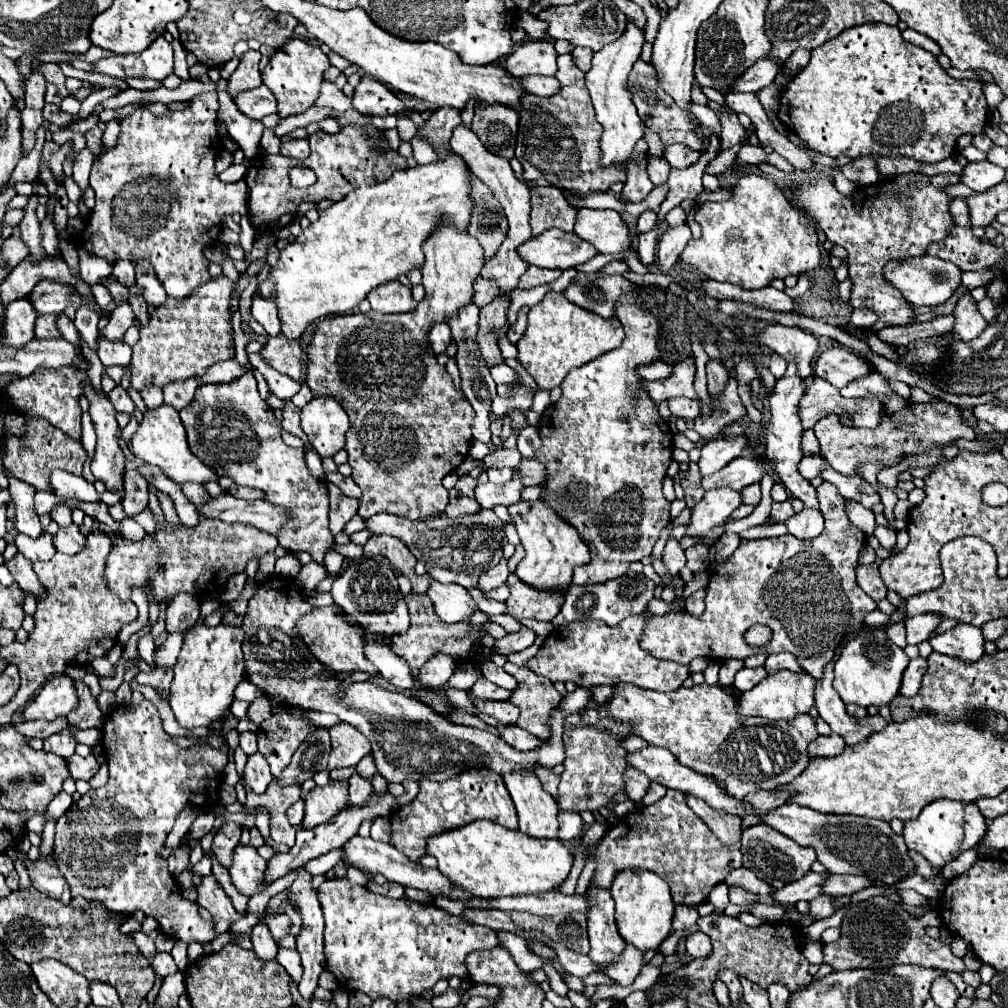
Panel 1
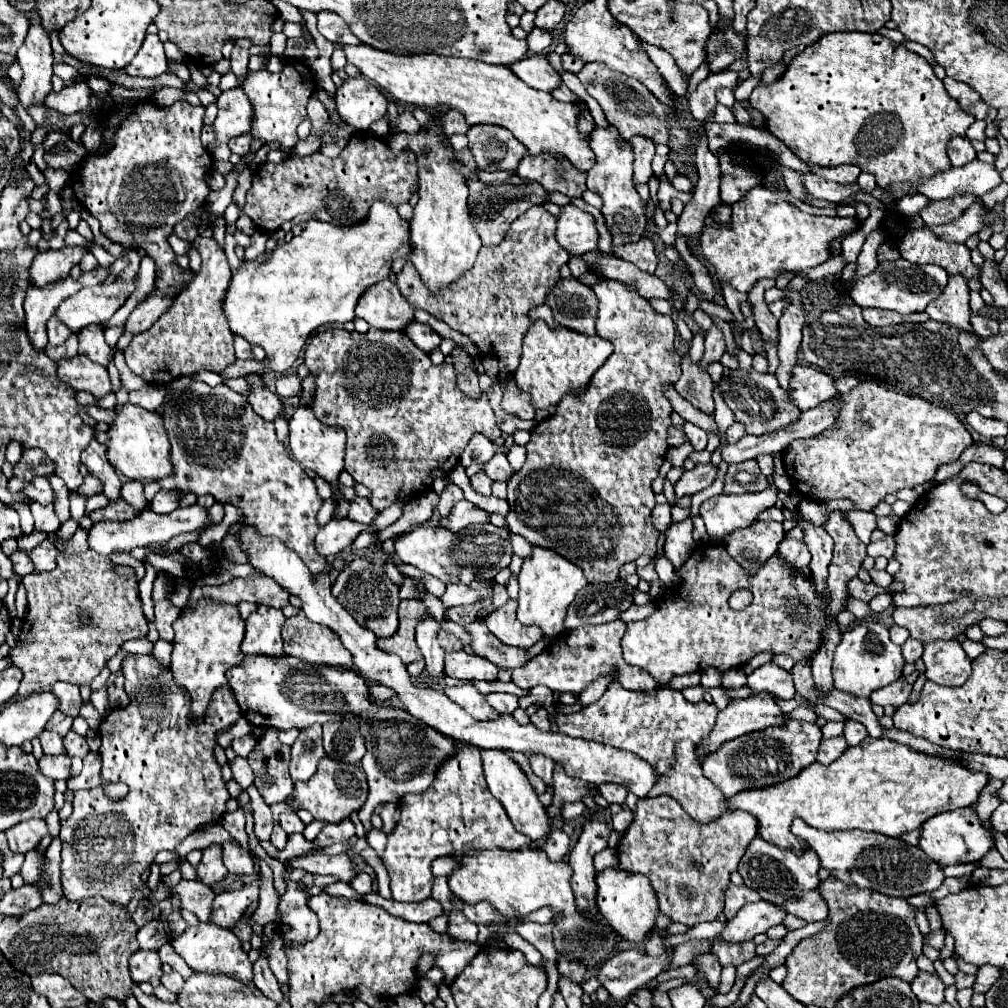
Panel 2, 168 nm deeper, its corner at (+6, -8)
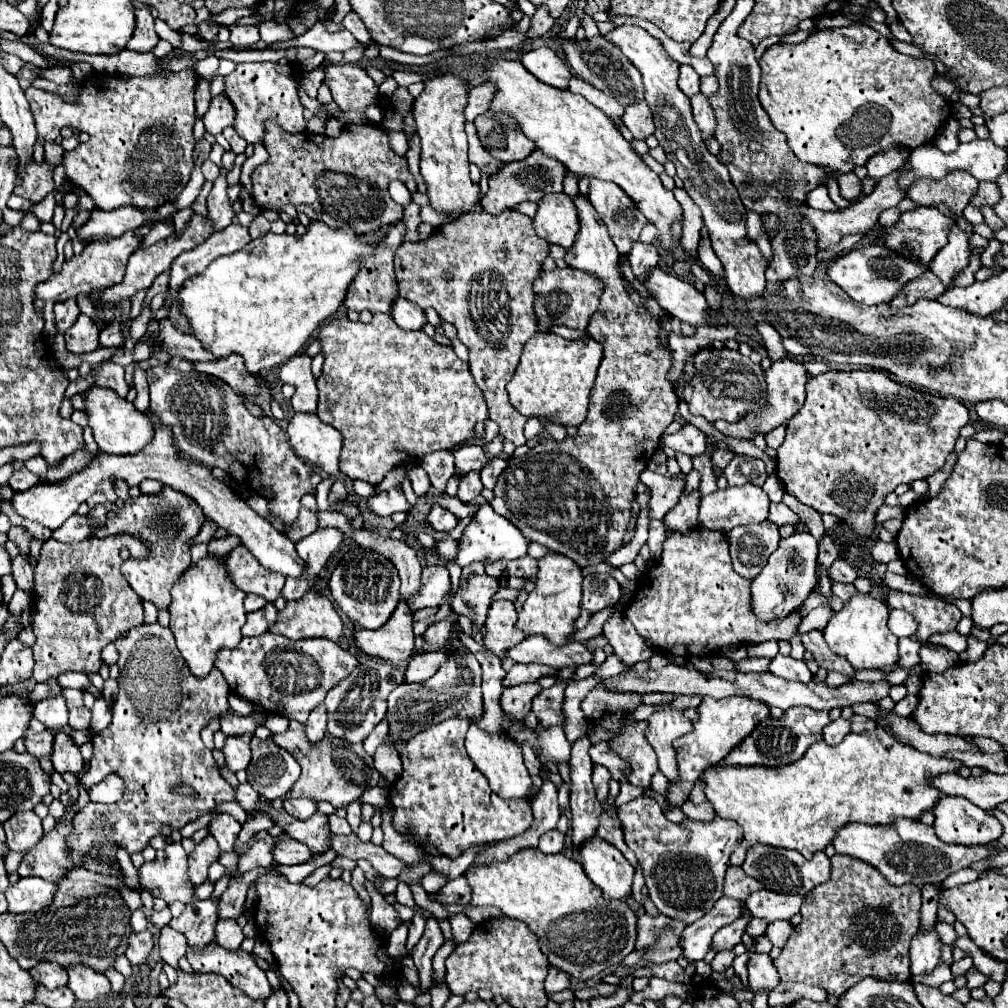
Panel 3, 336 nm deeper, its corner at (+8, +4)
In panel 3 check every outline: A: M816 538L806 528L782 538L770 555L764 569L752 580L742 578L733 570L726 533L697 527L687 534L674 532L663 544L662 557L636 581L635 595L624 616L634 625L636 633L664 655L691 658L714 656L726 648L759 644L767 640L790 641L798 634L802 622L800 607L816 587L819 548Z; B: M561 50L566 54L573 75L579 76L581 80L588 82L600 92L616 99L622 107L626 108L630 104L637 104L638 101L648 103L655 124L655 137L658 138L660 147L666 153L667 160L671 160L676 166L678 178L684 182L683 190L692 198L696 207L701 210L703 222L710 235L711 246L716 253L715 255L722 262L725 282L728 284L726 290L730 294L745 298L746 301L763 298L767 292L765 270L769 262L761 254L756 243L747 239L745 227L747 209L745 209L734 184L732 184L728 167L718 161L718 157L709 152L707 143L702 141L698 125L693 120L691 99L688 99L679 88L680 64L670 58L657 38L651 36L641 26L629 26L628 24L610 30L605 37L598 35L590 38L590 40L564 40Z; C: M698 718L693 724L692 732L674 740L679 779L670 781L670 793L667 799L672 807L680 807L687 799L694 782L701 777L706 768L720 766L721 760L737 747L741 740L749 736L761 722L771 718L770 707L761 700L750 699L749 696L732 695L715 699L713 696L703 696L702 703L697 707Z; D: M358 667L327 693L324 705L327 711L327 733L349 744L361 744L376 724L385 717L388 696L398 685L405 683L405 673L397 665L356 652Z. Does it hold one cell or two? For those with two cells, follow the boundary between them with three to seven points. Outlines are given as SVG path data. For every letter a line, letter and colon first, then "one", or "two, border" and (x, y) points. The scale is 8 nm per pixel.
A: two, border (751, 580), (750, 606), (763, 621), (783, 618), (799, 607)
B: two, border (604, 37), (613, 43), (640, 73), (645, 100)
C: one
D: one

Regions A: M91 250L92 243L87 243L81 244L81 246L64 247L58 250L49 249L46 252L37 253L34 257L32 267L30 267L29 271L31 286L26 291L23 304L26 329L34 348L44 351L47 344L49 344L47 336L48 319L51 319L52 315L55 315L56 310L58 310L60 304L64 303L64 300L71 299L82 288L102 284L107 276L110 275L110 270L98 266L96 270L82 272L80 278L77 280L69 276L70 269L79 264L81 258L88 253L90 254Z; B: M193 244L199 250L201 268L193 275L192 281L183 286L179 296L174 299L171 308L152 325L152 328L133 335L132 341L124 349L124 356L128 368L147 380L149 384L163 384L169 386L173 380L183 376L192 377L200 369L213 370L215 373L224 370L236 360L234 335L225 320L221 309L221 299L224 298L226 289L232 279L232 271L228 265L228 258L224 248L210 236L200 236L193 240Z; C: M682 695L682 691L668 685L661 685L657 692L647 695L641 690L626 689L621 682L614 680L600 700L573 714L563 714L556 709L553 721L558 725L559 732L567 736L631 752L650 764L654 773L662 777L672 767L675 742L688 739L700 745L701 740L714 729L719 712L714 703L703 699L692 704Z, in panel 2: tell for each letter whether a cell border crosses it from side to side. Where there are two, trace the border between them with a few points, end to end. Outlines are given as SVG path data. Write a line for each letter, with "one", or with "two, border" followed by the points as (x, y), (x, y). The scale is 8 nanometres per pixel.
A: two, border (68, 276), (54, 280), (41, 287), (31, 285)
B: one
C: one

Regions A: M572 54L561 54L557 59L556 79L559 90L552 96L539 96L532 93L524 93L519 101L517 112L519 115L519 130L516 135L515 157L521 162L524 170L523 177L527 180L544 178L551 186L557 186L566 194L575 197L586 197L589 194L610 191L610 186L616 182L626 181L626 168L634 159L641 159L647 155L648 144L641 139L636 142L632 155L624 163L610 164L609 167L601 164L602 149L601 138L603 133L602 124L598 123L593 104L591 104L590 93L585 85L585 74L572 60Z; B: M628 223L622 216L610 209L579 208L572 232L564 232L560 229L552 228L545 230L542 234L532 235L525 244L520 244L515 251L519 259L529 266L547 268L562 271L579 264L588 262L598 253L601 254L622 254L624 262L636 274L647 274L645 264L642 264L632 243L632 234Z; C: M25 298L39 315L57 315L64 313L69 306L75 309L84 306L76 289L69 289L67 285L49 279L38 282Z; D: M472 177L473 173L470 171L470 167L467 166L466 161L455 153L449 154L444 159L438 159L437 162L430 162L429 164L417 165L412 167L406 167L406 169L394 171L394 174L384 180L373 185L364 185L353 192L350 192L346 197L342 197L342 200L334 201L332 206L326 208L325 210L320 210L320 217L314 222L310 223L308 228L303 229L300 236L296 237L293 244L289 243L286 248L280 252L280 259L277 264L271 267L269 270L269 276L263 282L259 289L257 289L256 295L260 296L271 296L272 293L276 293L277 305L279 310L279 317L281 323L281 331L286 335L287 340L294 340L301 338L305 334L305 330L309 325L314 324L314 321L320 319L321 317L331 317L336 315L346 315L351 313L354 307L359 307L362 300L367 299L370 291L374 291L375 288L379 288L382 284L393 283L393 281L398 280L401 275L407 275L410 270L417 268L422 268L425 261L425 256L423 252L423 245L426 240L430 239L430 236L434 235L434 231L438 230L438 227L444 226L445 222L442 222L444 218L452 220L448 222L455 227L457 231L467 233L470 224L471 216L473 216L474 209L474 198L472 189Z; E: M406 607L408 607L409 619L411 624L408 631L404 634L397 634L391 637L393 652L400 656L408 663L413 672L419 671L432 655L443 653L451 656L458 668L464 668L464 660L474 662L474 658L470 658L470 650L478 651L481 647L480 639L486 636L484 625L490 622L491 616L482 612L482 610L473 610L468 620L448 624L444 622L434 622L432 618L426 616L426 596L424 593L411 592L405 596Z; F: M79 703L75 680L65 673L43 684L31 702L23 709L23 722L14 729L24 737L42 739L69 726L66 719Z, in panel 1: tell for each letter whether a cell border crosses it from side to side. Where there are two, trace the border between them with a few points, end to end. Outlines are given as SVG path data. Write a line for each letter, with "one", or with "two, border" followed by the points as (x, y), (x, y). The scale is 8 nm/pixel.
A: one
B: two, border (572, 231), (585, 241), (598, 252)
C: one
D: one
E: one
F: two, border (65, 718), (61, 717), (52, 720), (30, 719), (24, 721)

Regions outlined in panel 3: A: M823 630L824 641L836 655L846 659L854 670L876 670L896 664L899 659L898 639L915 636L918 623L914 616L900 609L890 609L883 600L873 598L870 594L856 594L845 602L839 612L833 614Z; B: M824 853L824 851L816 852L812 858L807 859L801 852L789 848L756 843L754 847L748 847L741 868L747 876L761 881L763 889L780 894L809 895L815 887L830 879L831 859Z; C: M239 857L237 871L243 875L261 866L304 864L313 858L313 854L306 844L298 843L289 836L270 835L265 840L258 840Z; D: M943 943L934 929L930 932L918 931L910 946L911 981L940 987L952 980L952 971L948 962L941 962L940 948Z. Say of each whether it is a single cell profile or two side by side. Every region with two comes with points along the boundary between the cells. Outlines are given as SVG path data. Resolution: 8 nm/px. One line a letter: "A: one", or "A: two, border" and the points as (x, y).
A: two, border (890, 609), (886, 624), (899, 638)
B: one
C: two, border (280, 837), (274, 843), (271, 851), (275, 863)
D: two, border (940, 961), (927, 975), (911, 977)

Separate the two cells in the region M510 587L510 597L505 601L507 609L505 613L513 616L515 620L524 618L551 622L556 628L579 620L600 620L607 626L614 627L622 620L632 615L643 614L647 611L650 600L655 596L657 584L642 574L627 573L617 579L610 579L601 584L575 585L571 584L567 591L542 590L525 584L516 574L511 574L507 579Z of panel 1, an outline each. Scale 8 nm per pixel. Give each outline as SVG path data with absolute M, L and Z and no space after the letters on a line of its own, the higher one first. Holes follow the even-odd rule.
M627 573L617 579L610 579L601 584L575 585L571 584L565 591L565 600L560 612L552 620L556 628L579 620L600 620L607 626L614 627L622 620L632 615L643 614L647 611L650 600L655 596L657 584L642 574Z
M510 573L507 584L511 594L505 601L505 613L518 621L534 618L551 622L560 612L565 600L565 591L534 588L530 584L525 584L515 573Z

